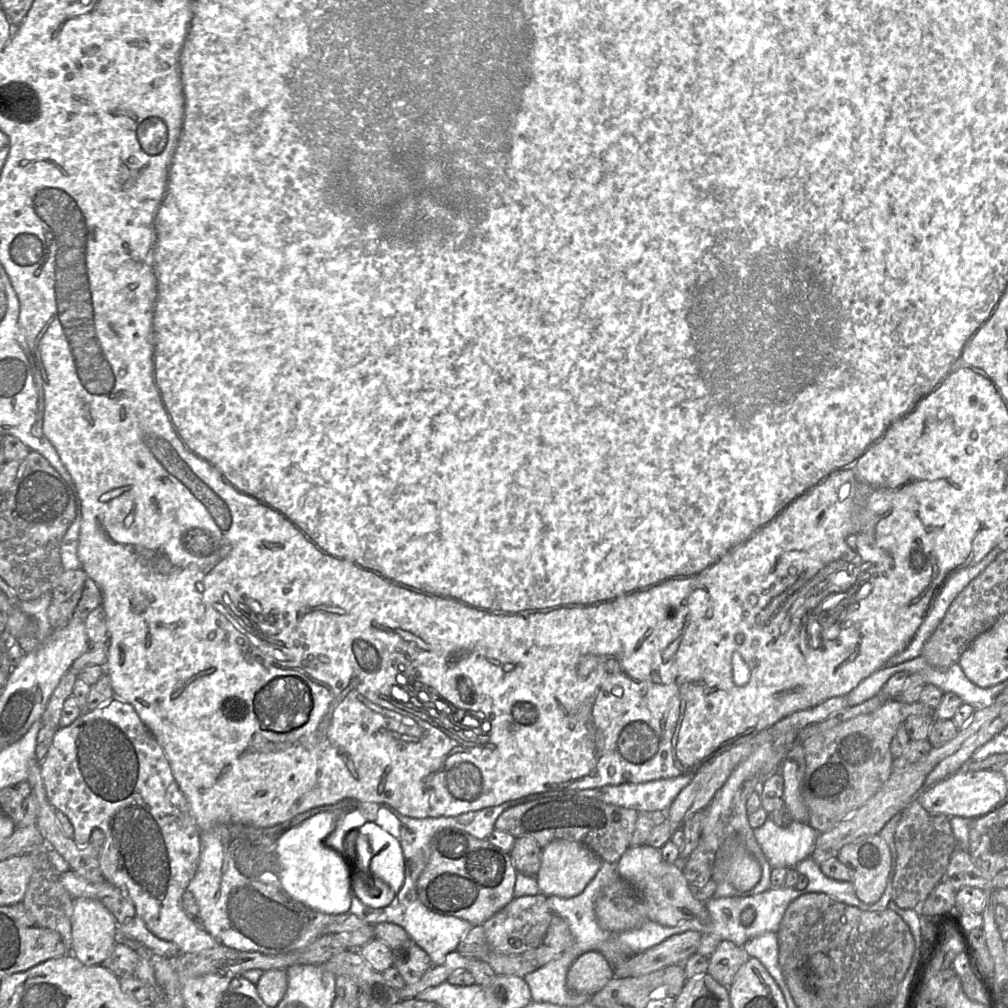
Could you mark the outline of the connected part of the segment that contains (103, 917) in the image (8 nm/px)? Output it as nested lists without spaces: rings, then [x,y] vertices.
[[[76,899],[71,926],[71,954],[88,966],[103,964],[119,937],[119,925],[109,910],[97,900]]]

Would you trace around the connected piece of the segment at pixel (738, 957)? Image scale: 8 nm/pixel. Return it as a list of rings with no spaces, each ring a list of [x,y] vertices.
[[[721,940],[708,957],[707,972],[720,984],[729,987],[741,965],[749,958],[742,946]]]

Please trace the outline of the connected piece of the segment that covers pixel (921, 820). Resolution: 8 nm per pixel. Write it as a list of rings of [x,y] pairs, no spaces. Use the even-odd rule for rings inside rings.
[[[914,798],[902,811],[894,834],[896,867],[892,901],[901,909],[919,909],[934,887],[942,881],[951,854],[957,849],[950,817],[933,815]]]

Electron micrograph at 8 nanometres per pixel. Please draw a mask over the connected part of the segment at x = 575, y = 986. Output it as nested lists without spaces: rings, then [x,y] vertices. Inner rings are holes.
[[[589,951],[574,960],[567,976],[567,989],[576,994],[594,995],[612,978],[614,971],[606,958],[597,951]]]

